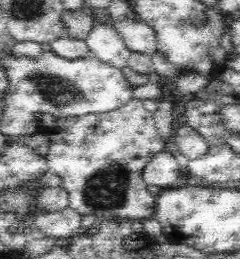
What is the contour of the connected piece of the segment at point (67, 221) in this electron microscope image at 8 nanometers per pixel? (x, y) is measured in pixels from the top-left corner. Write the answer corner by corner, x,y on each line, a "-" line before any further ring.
71,207
63,209
63,211
55,211
55,213
41,213
35,219
35,227
45,233
47,237
53,237
57,241
69,243
73,241
81,231
81,217
77,211
73,211

